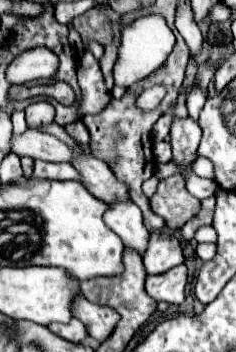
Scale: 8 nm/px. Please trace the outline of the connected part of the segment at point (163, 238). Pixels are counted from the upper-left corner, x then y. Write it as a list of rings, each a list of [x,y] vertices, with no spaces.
[[[161,231],[151,233],[149,239],[149,247],[143,255],[143,263],[149,275],[157,275],[157,273],[165,273],[177,265],[181,265],[185,261],[183,251],[181,251],[181,243],[177,241],[177,237],[165,235]]]

